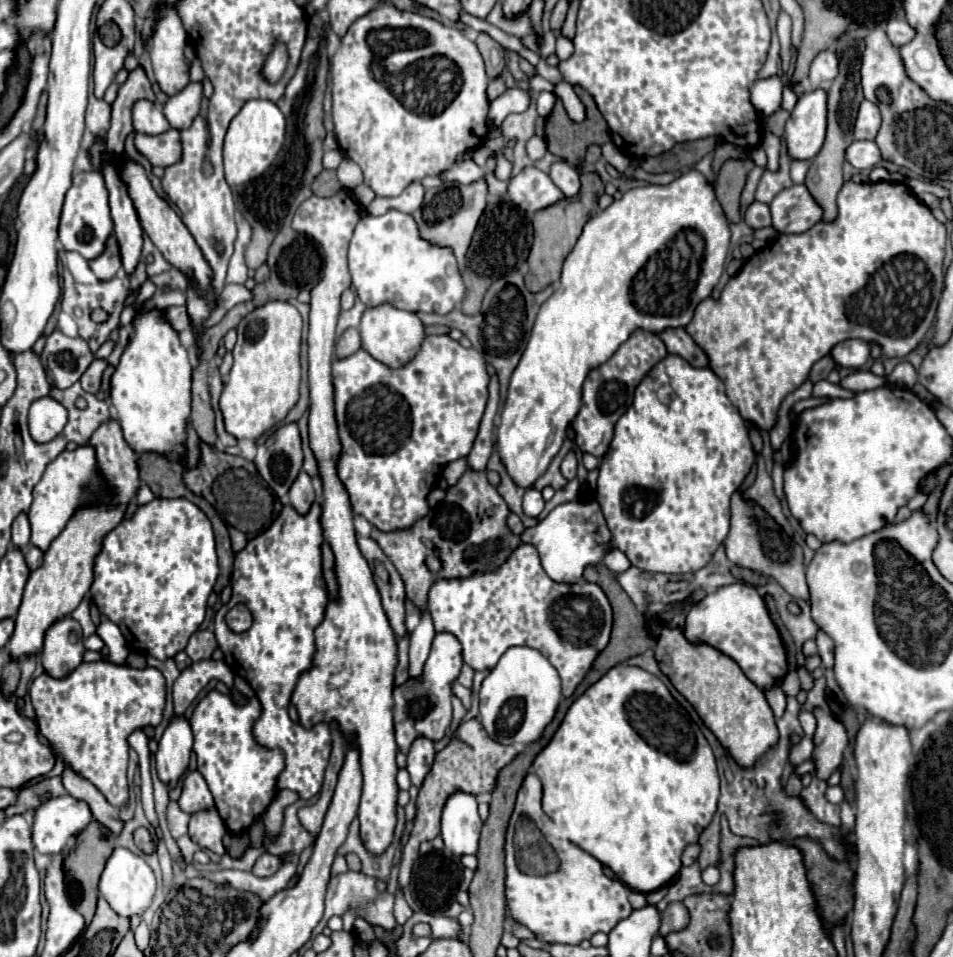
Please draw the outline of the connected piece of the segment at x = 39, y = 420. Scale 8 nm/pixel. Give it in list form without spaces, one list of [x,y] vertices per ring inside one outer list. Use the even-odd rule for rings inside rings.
[[[50,396],[36,400],[30,406],[30,416],[28,416],[28,428],[32,440],[38,444],[46,444],[54,440],[66,426],[68,420],[66,416],[68,416],[66,408],[60,402],[52,400]]]

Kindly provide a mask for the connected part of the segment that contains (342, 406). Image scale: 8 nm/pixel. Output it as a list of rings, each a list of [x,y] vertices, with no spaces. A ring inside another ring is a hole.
[[[428,336],[420,348],[420,352],[416,354],[416,358],[406,364],[404,368],[388,368],[384,364],[380,364],[378,360],[374,360],[368,352],[358,350],[356,354],[344,358],[344,360],[334,360],[332,362],[332,384],[334,384],[334,412],[336,412],[336,426],[338,426],[338,436],[340,436],[340,456],[336,462],[336,470],[338,470],[338,478],[344,484],[348,496],[350,496],[350,504],[354,514],[364,516],[370,524],[374,524],[376,528],[390,532],[390,530],[398,530],[398,528],[408,528],[410,524],[414,524],[414,520],[420,520],[422,516],[426,516],[428,512],[428,502],[426,496],[428,492],[436,486],[440,472],[444,470],[446,464],[466,456],[474,444],[474,438],[478,434],[478,424],[482,420],[484,408],[486,408],[486,400],[488,400],[488,372],[486,372],[486,360],[484,356],[474,350],[474,348],[462,348],[456,340],[452,340],[450,336]]]

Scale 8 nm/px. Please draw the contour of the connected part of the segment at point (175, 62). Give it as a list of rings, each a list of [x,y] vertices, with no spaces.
[[[162,6],[154,34],[150,38],[150,58],[160,90],[168,96],[182,92],[190,84],[188,62],[184,56],[186,30],[176,10]]]

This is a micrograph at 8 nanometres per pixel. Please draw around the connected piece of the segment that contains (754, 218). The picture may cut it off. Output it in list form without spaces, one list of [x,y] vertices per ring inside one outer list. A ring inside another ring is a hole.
[[[752,202],[744,214],[744,220],[750,228],[764,228],[770,226],[770,208],[762,202]]]

